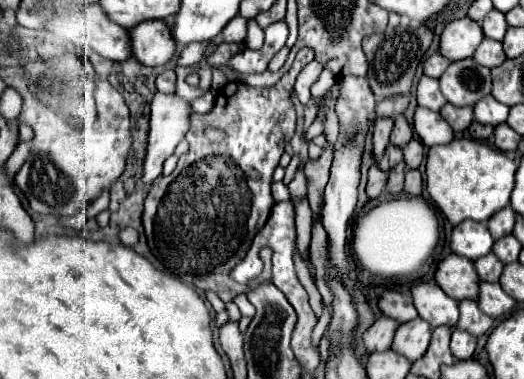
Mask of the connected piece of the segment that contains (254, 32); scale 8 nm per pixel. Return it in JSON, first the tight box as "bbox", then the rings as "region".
{"bbox":[246,19,264,45],"region":[[[250,19],[248,23],[248,35],[246,35],[246,45],[262,45],[264,43],[264,31],[256,25],[254,19]]]}

